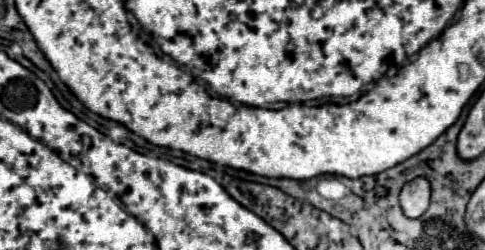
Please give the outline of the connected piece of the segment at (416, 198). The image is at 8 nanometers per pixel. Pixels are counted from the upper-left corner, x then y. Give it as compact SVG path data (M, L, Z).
M424 177L408 181L400 191L400 205L408 217L420 217L430 205L430 183Z

